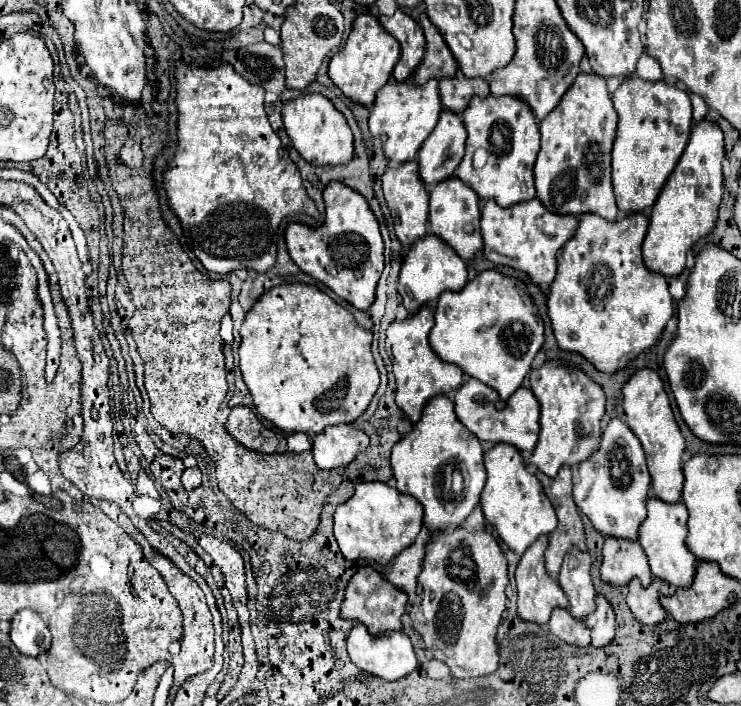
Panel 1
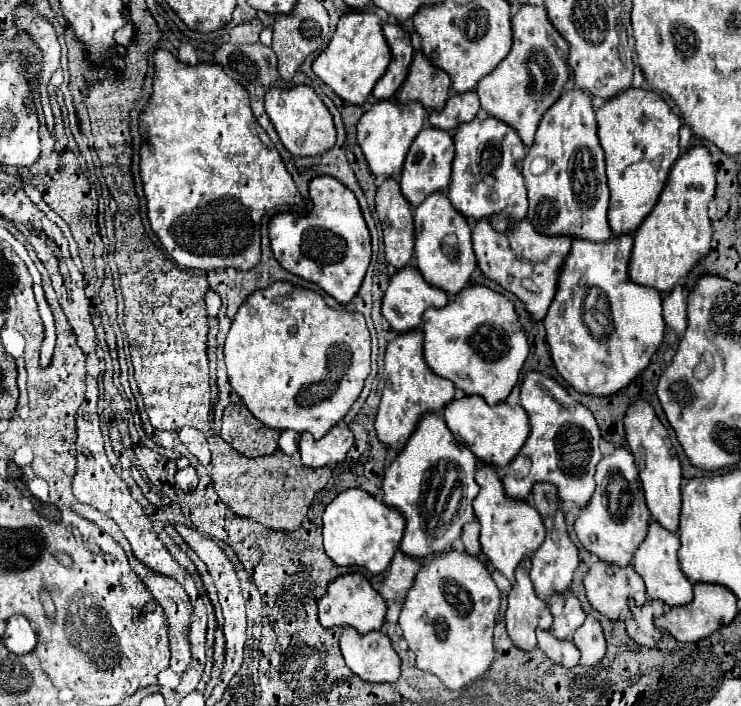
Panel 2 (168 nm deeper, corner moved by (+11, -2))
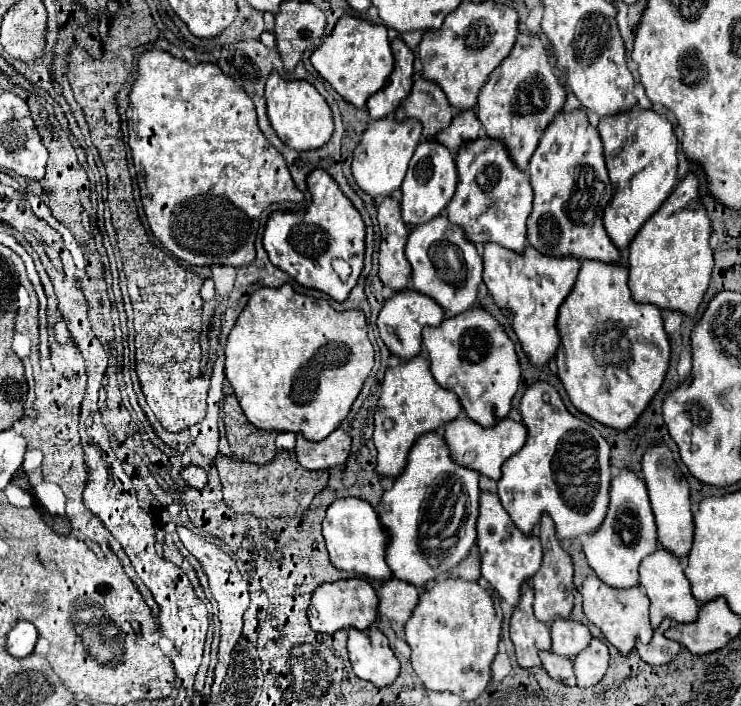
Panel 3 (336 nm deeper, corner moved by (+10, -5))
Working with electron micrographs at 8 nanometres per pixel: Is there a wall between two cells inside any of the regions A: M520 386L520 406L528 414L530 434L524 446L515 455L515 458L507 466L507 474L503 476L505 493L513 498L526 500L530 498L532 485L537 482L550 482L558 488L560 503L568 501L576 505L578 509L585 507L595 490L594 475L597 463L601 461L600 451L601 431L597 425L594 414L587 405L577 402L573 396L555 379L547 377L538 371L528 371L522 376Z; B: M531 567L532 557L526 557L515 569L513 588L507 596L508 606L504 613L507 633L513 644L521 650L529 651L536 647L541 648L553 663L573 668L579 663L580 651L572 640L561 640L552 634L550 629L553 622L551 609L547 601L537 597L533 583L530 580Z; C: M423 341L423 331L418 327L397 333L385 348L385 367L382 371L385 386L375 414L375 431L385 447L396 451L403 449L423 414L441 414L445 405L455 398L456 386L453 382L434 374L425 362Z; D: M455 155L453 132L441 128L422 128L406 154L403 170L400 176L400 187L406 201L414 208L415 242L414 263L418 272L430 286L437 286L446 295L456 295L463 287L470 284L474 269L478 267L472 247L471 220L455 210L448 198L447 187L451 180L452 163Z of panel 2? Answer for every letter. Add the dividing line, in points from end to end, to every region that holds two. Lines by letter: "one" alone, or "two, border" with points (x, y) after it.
A: one
B: two, border (549, 629), (542, 627), (535, 629), (535, 639), (538, 646)
C: one
D: two, border (446, 190), (431, 193), (414, 208)

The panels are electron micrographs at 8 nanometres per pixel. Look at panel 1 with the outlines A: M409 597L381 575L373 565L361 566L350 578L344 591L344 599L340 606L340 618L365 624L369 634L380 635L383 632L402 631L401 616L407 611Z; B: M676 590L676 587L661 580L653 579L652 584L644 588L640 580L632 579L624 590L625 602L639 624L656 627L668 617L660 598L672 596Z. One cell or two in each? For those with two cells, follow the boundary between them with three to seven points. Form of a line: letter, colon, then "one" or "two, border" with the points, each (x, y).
A: one
B: one

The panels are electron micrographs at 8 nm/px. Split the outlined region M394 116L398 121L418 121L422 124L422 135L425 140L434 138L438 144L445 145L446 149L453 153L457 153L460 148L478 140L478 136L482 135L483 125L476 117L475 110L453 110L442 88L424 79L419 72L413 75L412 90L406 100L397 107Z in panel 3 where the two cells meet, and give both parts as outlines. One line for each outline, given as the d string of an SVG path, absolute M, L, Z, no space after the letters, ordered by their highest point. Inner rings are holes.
M418 72L413 75L413 85L409 96L397 107L394 116L398 121L418 121L419 124L422 124L423 138L425 140L430 140L430 138L435 139L438 133L451 125L455 114L456 111L453 110L453 107L448 103L448 99L444 91L442 91L442 88L435 83L431 83L431 81L427 81L424 79L424 76Z
M474 109L456 111L453 121L447 129L443 129L434 139L438 144L445 145L450 152L457 153L460 148L473 143L482 135L483 125L475 115Z

